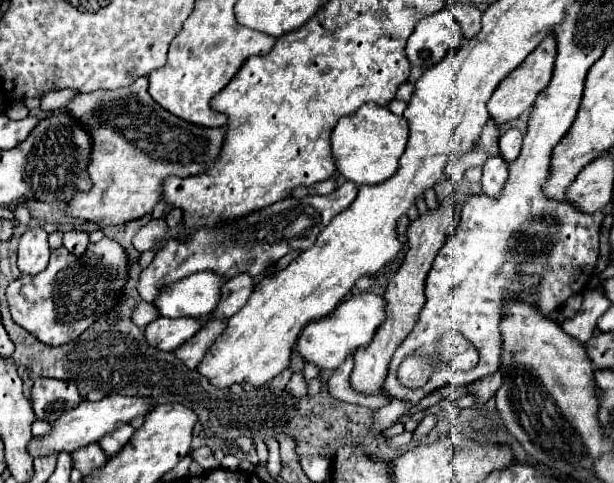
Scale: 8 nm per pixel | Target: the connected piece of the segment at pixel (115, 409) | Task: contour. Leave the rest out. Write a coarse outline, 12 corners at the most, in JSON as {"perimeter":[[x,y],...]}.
{"perimeter":[[149,398],[83,400],[49,434],[33,438],[33,458],[73,452],[153,410]]}

